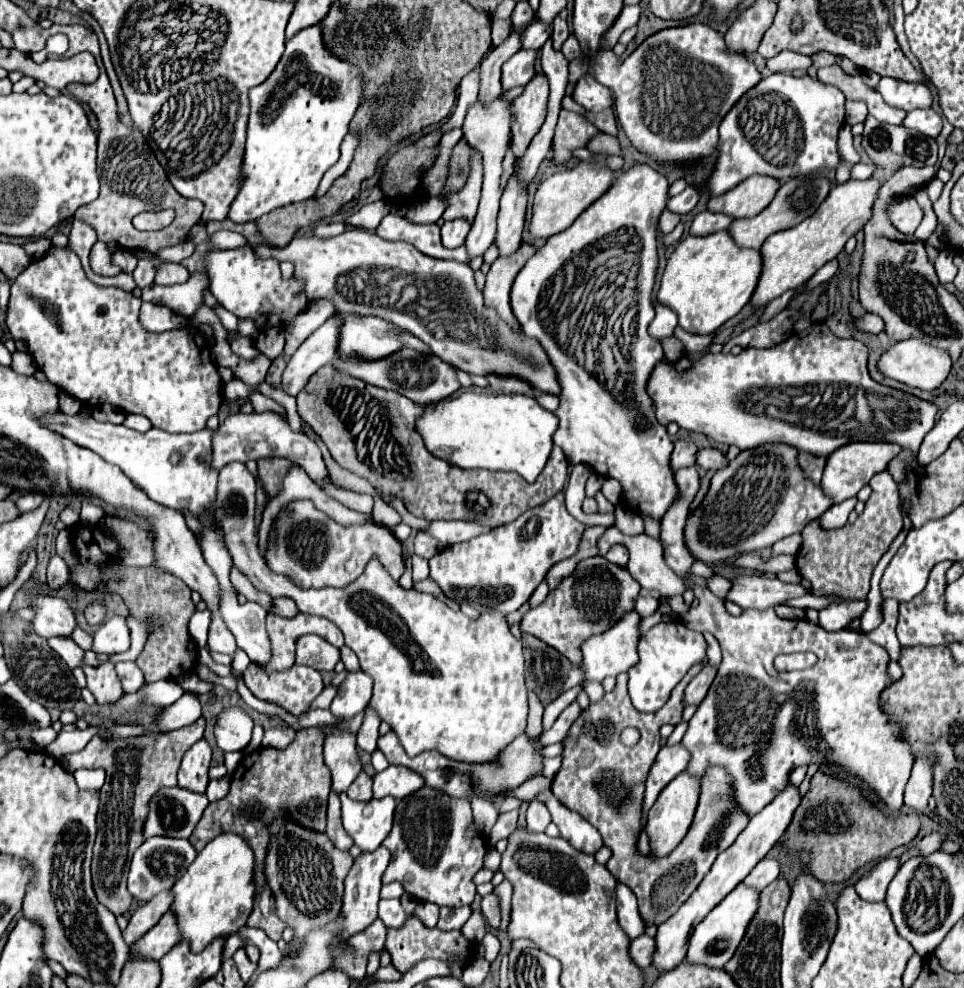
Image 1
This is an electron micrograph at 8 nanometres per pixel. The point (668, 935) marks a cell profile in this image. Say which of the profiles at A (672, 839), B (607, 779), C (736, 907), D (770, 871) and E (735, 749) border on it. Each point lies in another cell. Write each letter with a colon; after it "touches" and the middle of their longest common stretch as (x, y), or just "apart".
A: apart
B: touches (706, 873)
C: touches (706, 916)
D: touches (752, 868)
E: touches (771, 800)

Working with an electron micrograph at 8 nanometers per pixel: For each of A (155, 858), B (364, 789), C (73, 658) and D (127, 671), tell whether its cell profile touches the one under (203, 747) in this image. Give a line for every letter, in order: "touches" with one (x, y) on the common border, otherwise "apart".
A: apart
B: apart
C: apart
D: apart

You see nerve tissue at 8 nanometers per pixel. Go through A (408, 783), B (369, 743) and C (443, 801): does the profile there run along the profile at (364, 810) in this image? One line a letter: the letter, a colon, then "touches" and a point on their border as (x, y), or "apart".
A: touches (384, 797)
B: apart
C: touches (392, 823)

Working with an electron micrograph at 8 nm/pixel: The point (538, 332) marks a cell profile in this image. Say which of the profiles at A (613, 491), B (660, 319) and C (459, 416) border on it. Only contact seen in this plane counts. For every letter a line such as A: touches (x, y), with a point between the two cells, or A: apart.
A: touches (620, 485)
B: touches (650, 323)
C: touches (557, 428)

